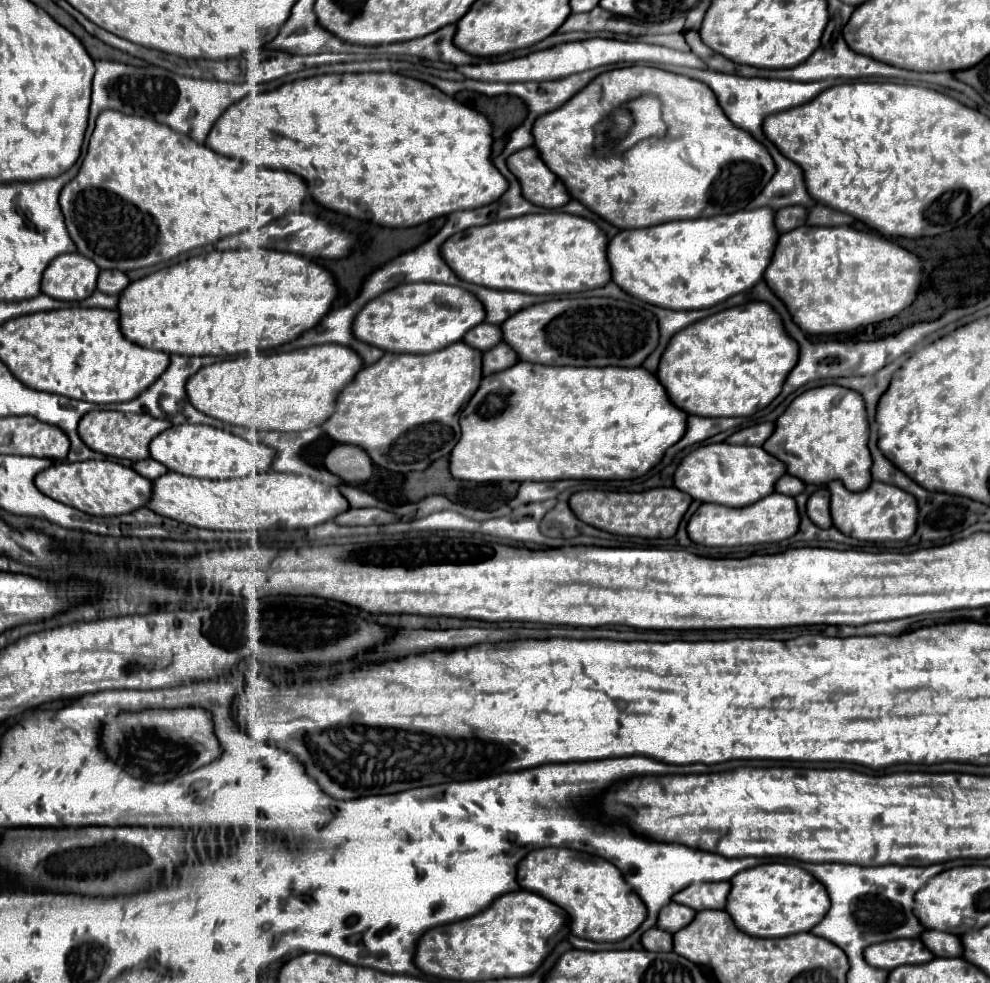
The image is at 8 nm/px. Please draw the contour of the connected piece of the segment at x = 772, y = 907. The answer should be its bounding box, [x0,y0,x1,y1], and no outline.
[725,863,831,937]

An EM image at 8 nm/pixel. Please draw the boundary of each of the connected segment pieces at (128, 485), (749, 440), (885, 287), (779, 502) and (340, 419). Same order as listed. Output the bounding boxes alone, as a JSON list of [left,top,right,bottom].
[[35,461,151,517],[727,423,775,445],[763,227,921,333],[687,493,799,547],[321,341,481,471]]

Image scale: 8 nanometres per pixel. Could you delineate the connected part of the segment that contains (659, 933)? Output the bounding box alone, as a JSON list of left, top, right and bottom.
[641,927,673,951]

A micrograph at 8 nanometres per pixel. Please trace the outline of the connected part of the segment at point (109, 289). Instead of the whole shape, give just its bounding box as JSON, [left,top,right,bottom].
[97,271,129,295]

